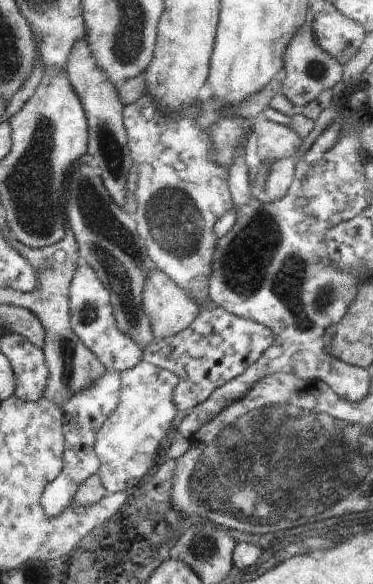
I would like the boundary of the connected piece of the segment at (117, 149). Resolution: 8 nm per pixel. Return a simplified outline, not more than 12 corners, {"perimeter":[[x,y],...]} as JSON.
{"perimeter":[[85,39],[65,70],[87,112],[87,153],[115,205],[134,162],[117,85]]}

